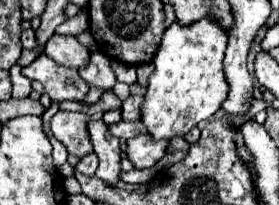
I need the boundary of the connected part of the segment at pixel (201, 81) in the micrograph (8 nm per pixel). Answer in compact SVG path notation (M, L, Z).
M202 18L192 26L172 22L154 56L156 70L148 78L148 92L142 104L142 124L154 140L184 136L192 126L208 120L228 96L228 82L224 74L224 50L228 32L212 18Z

